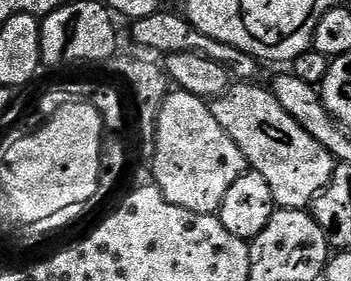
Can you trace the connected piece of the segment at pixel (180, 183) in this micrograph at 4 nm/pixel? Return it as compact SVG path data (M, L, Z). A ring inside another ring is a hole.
M179 89L165 97L157 117L156 152L152 159L152 178L155 186L174 205L194 213L217 214L222 197L230 185L244 174L244 155L234 141L214 121L211 106L205 100Z

